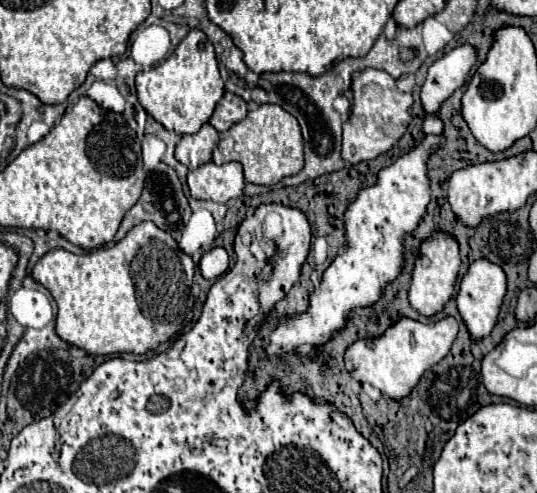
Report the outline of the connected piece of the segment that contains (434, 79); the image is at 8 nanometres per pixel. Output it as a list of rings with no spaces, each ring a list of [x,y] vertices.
[[[461,44],[455,50],[447,52],[441,60],[433,62],[421,90],[421,102],[427,106],[427,110],[437,110],[443,100],[461,88],[475,62],[477,48],[471,44]]]

